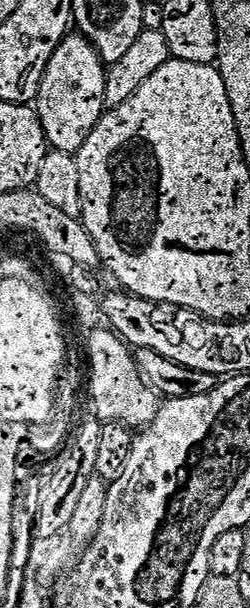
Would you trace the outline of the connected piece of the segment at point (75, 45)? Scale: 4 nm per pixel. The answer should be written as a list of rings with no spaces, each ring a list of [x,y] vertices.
[[[68,35],[60,43],[43,76],[37,112],[48,146],[52,150],[78,154],[105,112],[108,66],[95,46],[82,35]]]

